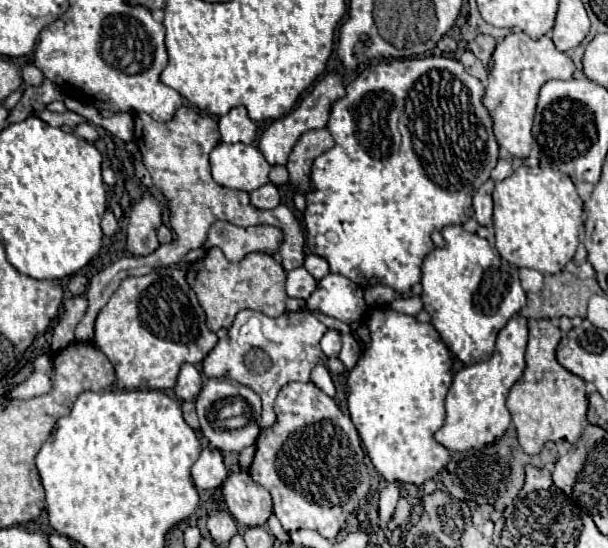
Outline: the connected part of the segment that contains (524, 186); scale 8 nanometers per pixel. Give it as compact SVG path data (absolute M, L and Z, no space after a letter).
M518 167L494 187L493 226L500 257L516 267L530 267L544 275L560 273L574 257L584 229L582 199L568 175L542 167Z

